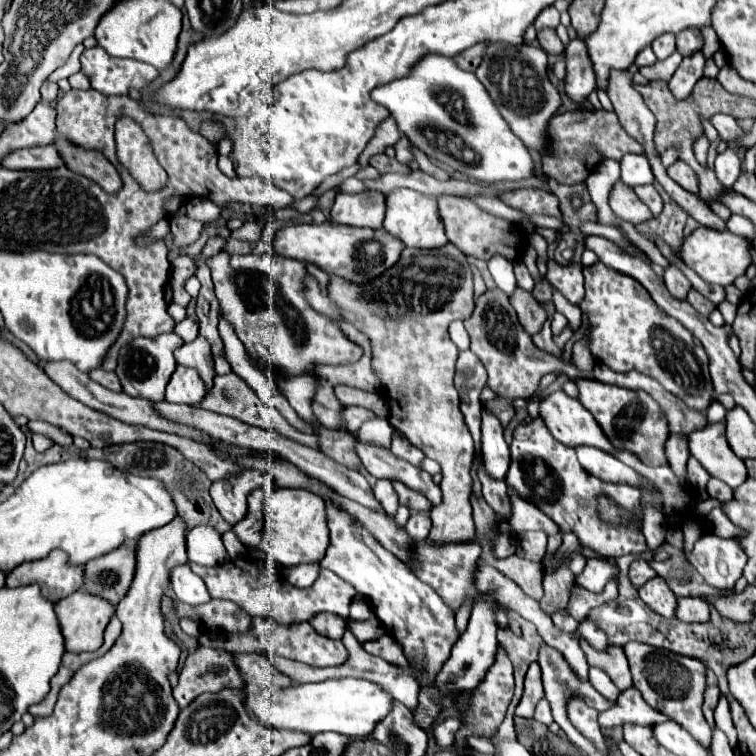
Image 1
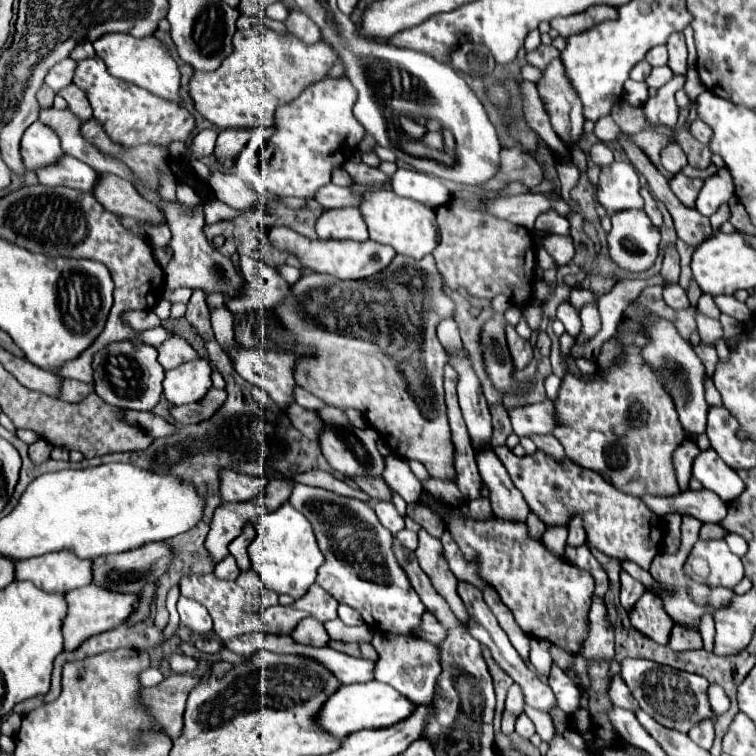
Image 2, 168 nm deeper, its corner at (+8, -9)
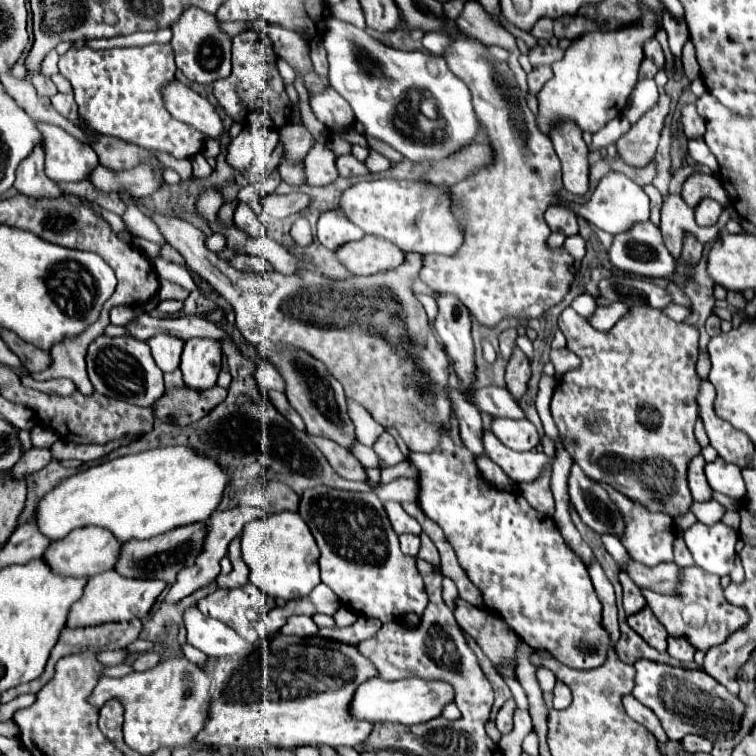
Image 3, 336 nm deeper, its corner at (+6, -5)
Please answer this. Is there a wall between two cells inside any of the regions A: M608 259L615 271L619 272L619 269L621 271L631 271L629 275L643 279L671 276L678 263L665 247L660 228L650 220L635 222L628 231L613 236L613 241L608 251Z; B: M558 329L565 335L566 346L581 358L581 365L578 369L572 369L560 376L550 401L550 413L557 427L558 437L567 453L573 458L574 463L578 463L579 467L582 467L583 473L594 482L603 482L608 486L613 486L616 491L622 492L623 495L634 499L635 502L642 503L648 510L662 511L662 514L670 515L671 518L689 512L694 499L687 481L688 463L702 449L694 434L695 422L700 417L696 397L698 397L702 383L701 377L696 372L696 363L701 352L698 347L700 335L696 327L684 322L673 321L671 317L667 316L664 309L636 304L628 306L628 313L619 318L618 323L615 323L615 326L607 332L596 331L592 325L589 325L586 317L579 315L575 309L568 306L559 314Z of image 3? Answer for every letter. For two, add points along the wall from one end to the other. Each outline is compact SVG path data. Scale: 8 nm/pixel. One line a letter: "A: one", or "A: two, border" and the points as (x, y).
A: one
B: one

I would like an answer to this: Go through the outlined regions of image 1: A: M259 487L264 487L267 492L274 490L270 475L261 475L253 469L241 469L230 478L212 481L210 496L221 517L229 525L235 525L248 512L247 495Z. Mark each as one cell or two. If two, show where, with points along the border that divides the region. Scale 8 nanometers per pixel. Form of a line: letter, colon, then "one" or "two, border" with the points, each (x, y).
A: one

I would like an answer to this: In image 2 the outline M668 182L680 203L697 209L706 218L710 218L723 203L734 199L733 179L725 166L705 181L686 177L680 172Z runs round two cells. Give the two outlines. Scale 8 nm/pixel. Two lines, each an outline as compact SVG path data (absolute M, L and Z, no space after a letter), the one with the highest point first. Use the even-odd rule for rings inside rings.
M724 166L715 176L704 181L694 208L704 217L710 218L723 203L728 203L732 199L734 199L734 183Z
M680 172L675 174L673 180L668 182L680 203L685 205L685 207L696 207L696 199L704 184L703 179L692 179Z

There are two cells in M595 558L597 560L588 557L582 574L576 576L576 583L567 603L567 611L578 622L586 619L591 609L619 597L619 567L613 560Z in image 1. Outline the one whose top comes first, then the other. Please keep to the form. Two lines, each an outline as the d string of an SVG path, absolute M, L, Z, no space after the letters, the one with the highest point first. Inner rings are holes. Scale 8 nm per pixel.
M588 557L585 569L580 576L576 576L576 583L590 592L601 593L607 587L608 582L618 582L620 569L613 560L603 560L600 557L595 557L597 560L592 560Z
M616 581L608 582L607 587L601 593L590 592L590 590L583 588L579 583L575 583L566 609L575 620L581 622L586 619L591 609L616 600L617 597L619 597L619 591Z

